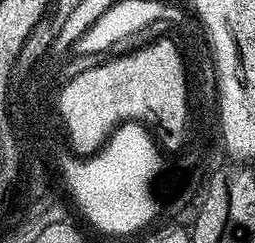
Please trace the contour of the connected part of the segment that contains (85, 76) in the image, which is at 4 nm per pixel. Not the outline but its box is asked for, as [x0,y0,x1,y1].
[58,36,184,148]

